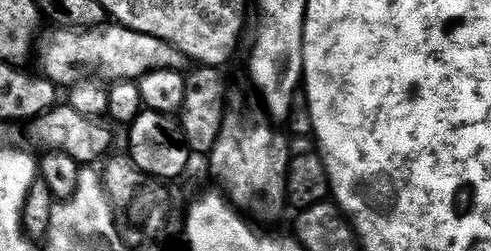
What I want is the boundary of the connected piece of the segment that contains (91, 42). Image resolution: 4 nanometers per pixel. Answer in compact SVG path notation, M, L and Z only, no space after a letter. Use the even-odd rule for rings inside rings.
M119 24L87 30L60 28L55 32L57 34L49 40L44 50L42 72L61 87L71 88L85 80L99 80L104 84L130 82L155 70L183 71L186 66L184 54L166 40L128 30Z

